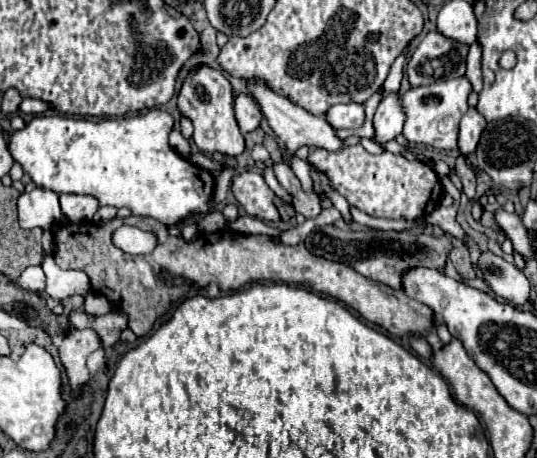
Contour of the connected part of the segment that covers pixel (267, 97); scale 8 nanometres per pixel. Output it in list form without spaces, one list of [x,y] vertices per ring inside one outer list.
[[[251,77],[251,79],[245,79],[245,85],[247,89],[251,91],[251,95],[257,99],[269,127],[273,129],[275,137],[295,155],[295,151],[303,145],[311,145],[311,147],[321,147],[321,149],[329,149],[329,151],[335,151],[335,149],[341,149],[341,139],[335,137],[335,131],[331,129],[331,125],[325,121],[325,117],[321,115],[311,115],[309,111],[305,111],[303,107],[295,105],[293,101],[289,101],[287,97],[279,95],[277,91],[273,91],[265,81],[257,79],[257,77]]]

